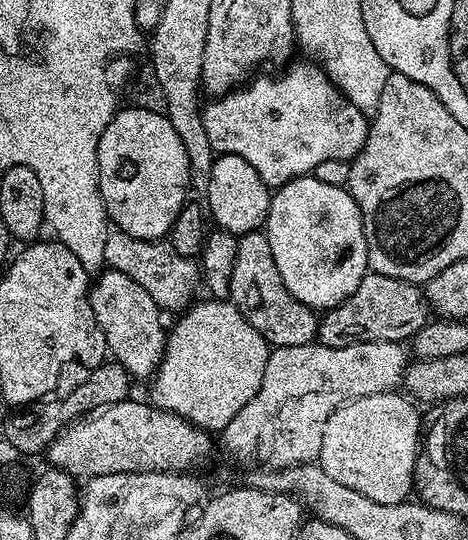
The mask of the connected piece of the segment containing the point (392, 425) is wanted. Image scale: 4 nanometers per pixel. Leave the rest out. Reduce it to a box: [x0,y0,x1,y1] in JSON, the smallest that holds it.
[319,392,423,504]

